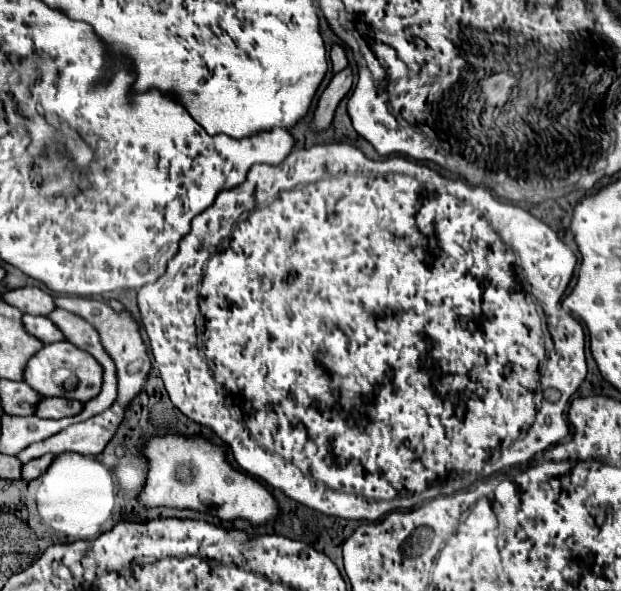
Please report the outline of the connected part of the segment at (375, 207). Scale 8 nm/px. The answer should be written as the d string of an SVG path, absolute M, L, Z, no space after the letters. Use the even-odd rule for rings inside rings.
M316 144L312 148L294 150L294 154L290 154L278 168L270 166L270 164L256 164L256 166L250 168L246 180L240 186L230 188L230 190L222 190L216 196L214 204L192 220L192 230L180 240L180 250L168 262L166 272L154 284L146 284L146 286L138 288L138 308L140 308L142 326L144 326L144 330L146 330L148 338L150 338L150 348L152 348L152 354L154 354L156 368L160 370L160 378L164 380L164 386L166 386L166 392L168 392L172 404L182 414L186 414L188 420L208 428L222 444L230 446L232 456L234 456L234 460L238 462L238 466L242 470L246 470L252 476L262 478L268 486L272 486L276 490L282 490L288 498L292 498L292 500L296 500L296 502L300 502L300 504L304 504L304 506L308 506L308 508L312 508L316 512L322 512L326 516L336 516L336 518L344 518L344 520L376 522L386 512L408 510L408 508L414 508L414 506L418 506L418 504L422 504L426 500L432 500L436 496L454 494L458 490L464 490L464 488L472 486L472 482L476 482L480 478L488 478L490 474L494 474L494 472L498 472L502 468L530 461L532 456L535 456L538 452L548 450L554 444L558 444L568 434L568 418L566 418L568 400L580 388L580 384L586 378L584 330L582 330L580 322L574 320L560 306L562 294L564 294L564 290L566 290L566 286L568 286L568 282L572 278L574 264L576 264L574 252L556 236L556 232L550 226L546 226L542 220L534 218L528 210L524 210L524 208L520 208L516 204L500 202L484 186L474 186L474 184L458 180L458 178L456 180L454 178L446 178L440 172L432 170L430 166L412 162L412 160L408 160L404 156L388 156L388 158L382 158L382 160L370 160L352 144ZM524 274L528 276L528 282L526 282ZM474 378L482 378L482 382L478 382L478 390L474 390L476 388L474 386Z

